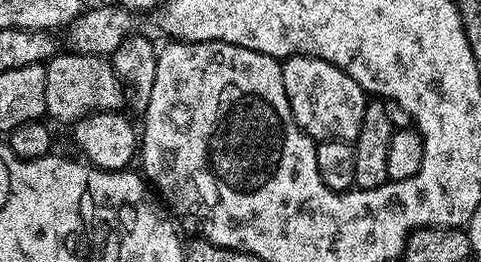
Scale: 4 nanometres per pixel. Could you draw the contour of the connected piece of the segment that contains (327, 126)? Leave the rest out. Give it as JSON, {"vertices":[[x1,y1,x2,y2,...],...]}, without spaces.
{"vertices":[[317,57,287,58,283,62,286,95,289,97,290,111,298,127,312,140,355,142,362,131,366,94,354,83,351,73,343,73,338,67]]}

